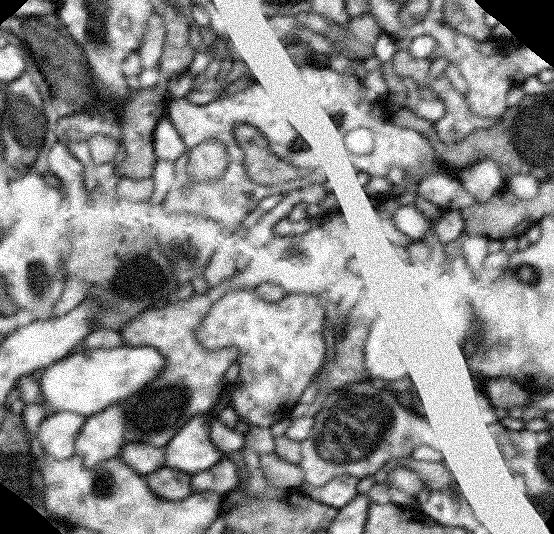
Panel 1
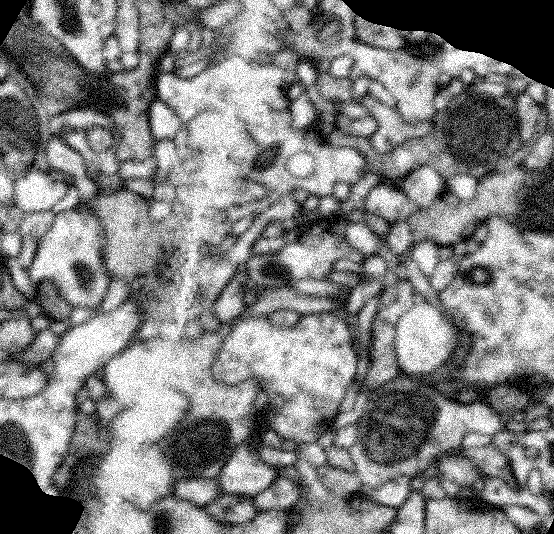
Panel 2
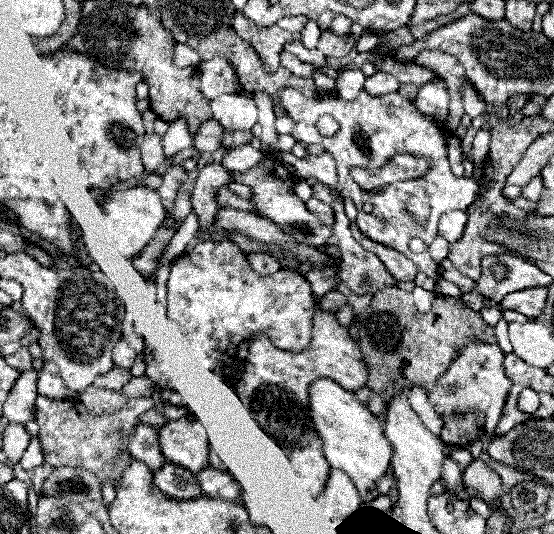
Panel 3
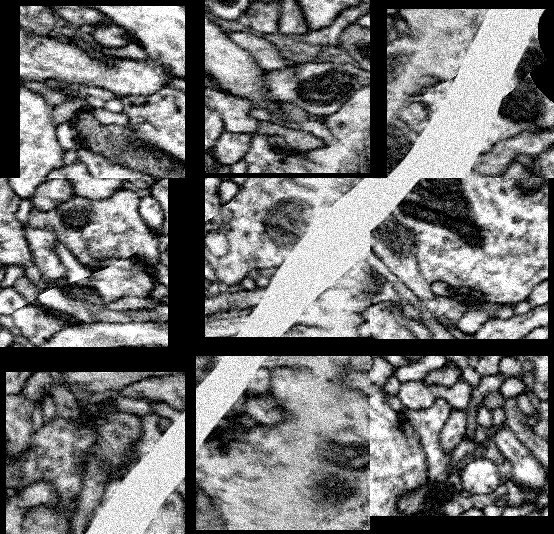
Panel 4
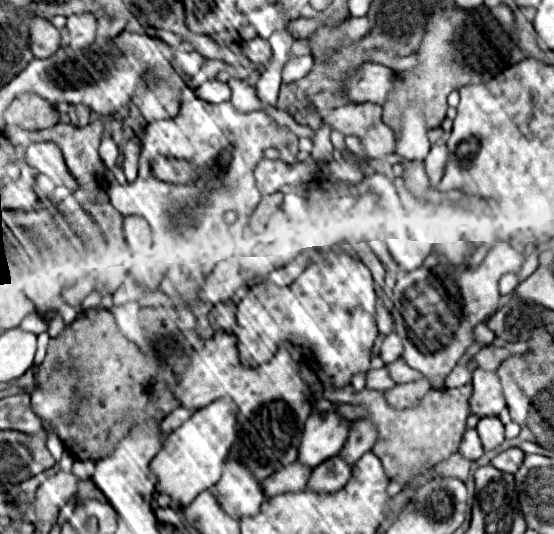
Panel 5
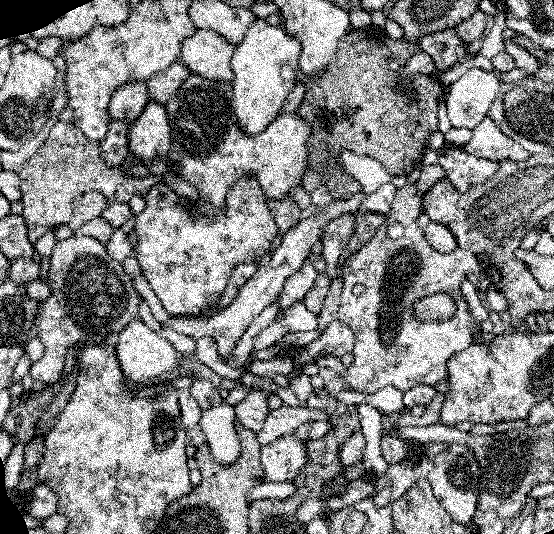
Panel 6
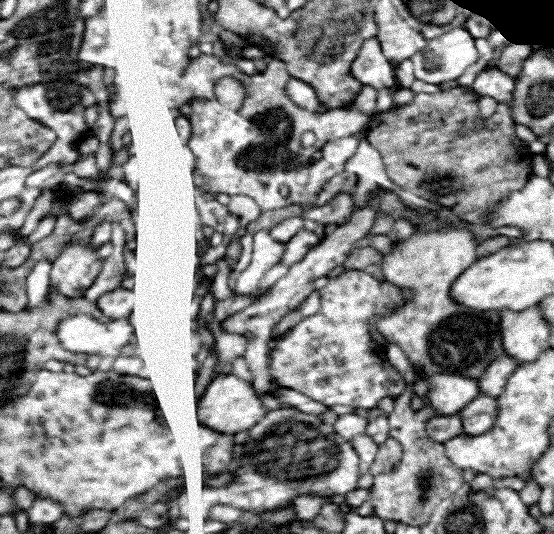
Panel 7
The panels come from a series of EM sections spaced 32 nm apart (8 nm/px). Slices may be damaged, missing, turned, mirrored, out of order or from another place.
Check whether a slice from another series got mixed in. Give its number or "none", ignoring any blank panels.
4

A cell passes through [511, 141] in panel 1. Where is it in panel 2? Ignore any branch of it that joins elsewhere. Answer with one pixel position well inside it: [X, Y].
[473, 135]

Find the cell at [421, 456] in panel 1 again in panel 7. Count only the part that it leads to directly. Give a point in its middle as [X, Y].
[227, 513]

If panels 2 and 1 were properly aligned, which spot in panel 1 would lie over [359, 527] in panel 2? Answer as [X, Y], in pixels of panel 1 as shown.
[293, 522]

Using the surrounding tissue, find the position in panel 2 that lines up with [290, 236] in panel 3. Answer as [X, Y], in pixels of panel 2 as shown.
[279, 283]

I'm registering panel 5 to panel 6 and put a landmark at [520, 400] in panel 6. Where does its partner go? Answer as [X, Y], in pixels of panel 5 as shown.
[123, 50]

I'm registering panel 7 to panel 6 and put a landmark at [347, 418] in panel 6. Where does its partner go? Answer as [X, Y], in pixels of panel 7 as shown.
[115, 210]

